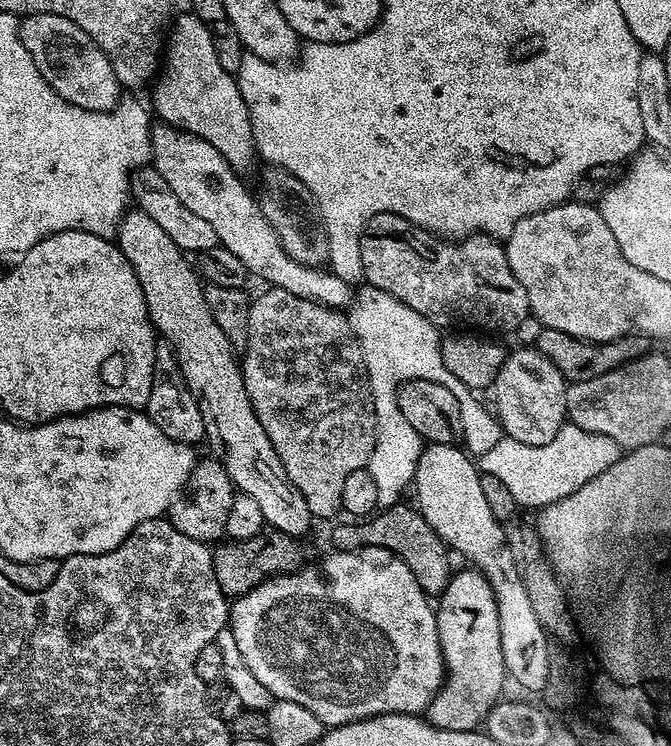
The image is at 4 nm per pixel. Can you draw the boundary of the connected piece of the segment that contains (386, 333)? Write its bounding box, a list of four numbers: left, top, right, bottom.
[350,287,442,509]

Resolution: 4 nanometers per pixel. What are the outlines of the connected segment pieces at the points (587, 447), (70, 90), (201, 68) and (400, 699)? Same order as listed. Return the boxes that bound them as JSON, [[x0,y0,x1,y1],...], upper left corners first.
[[478,422,622,510],[20,14,122,112],[151,14,257,174],[230,548,444,728]]

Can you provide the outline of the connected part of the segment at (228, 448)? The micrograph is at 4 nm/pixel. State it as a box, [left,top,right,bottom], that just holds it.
[115,210,314,537]

